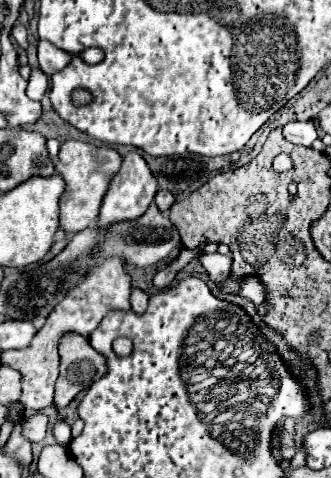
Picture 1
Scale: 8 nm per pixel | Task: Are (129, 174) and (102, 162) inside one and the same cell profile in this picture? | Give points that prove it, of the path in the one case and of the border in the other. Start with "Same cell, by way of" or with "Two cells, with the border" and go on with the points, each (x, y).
Two cells, with the border (97, 225), (97, 221), (99, 220), (100, 208), (105, 193), (108, 191), (109, 185), (112, 183), (113, 177), (120, 171), (122, 158)

